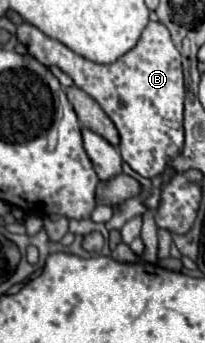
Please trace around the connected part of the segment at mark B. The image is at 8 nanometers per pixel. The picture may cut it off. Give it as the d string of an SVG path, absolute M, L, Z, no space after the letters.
M23 22L17 26L17 38L21 44L29 48L29 56L37 58L41 64L57 64L65 74L69 74L77 88L85 90L97 104L105 110L119 132L119 154L123 162L131 166L143 178L155 178L165 172L167 164L183 152L183 100L185 100L185 86L183 86L183 70L181 70L181 56L169 36L169 30L161 22L149 22L143 30L141 40L133 50L121 56L113 64L95 64L75 52L71 52L61 42L45 36L39 28Z

